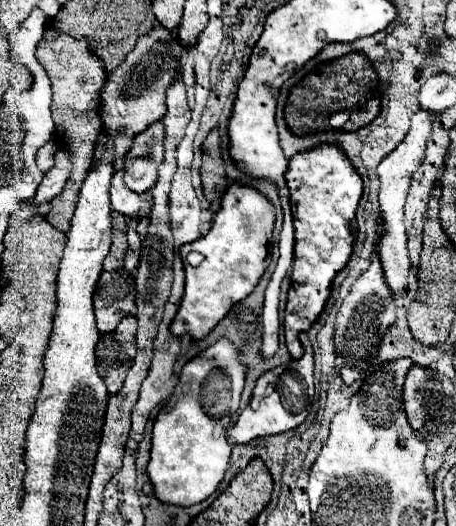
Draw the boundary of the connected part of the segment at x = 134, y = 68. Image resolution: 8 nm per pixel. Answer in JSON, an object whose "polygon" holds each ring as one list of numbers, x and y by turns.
{"polygon":[[159,23,145,35,139,37,135,49,125,57,125,61,113,69,101,89,101,121,105,129,115,137,115,159,119,161,131,147,131,141,137,133,145,131,153,121,159,121,165,111,167,85,171,85,171,77,181,73,179,59,183,47,175,41,175,31,167,31]]}

